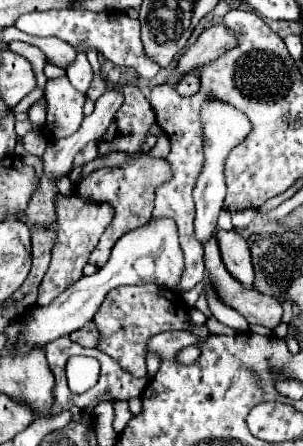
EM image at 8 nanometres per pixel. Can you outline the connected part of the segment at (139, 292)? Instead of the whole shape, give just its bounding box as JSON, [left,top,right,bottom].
[95,285,187,377]

